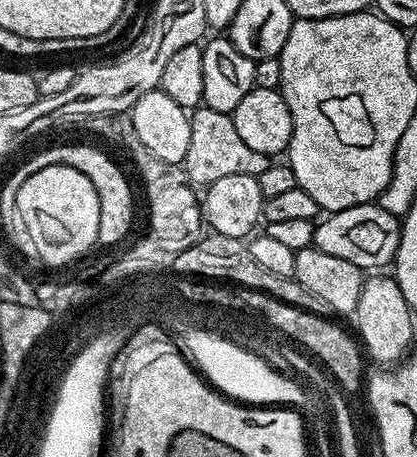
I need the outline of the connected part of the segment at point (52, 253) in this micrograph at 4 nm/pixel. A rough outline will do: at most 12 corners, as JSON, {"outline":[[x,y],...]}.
{"outline":[[43,163],[22,183],[17,221],[47,265],[99,240],[93,183]]}

